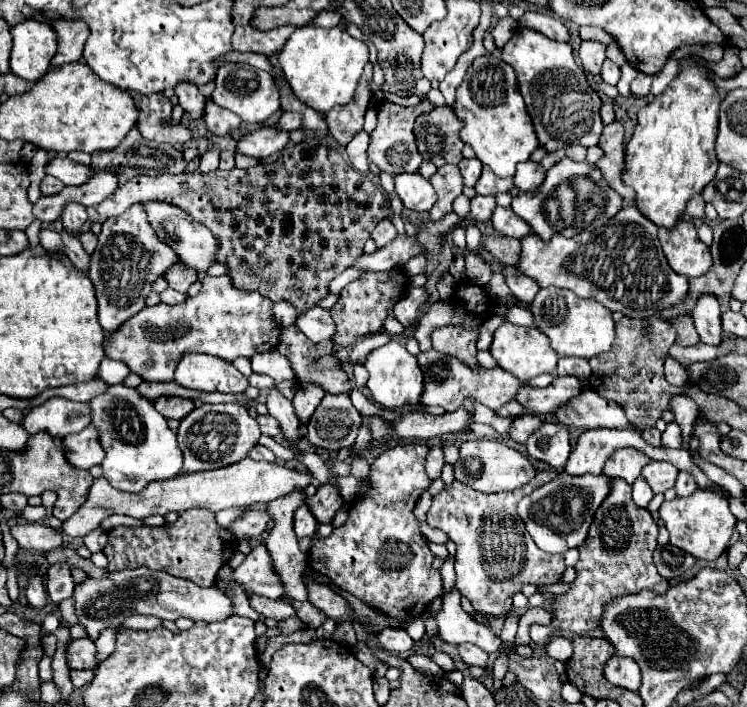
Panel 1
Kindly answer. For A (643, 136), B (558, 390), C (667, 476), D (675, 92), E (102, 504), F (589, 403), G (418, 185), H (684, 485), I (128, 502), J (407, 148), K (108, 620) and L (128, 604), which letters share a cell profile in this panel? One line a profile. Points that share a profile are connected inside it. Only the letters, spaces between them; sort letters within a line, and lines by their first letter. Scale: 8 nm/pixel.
A D
B
C
E I
F
G
H
J
K L

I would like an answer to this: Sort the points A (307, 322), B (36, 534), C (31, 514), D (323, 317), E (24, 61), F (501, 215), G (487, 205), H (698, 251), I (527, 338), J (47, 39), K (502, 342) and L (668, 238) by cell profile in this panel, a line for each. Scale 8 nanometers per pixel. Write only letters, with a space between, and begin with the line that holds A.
A D
B
C
E J
F
G
H L
I K

